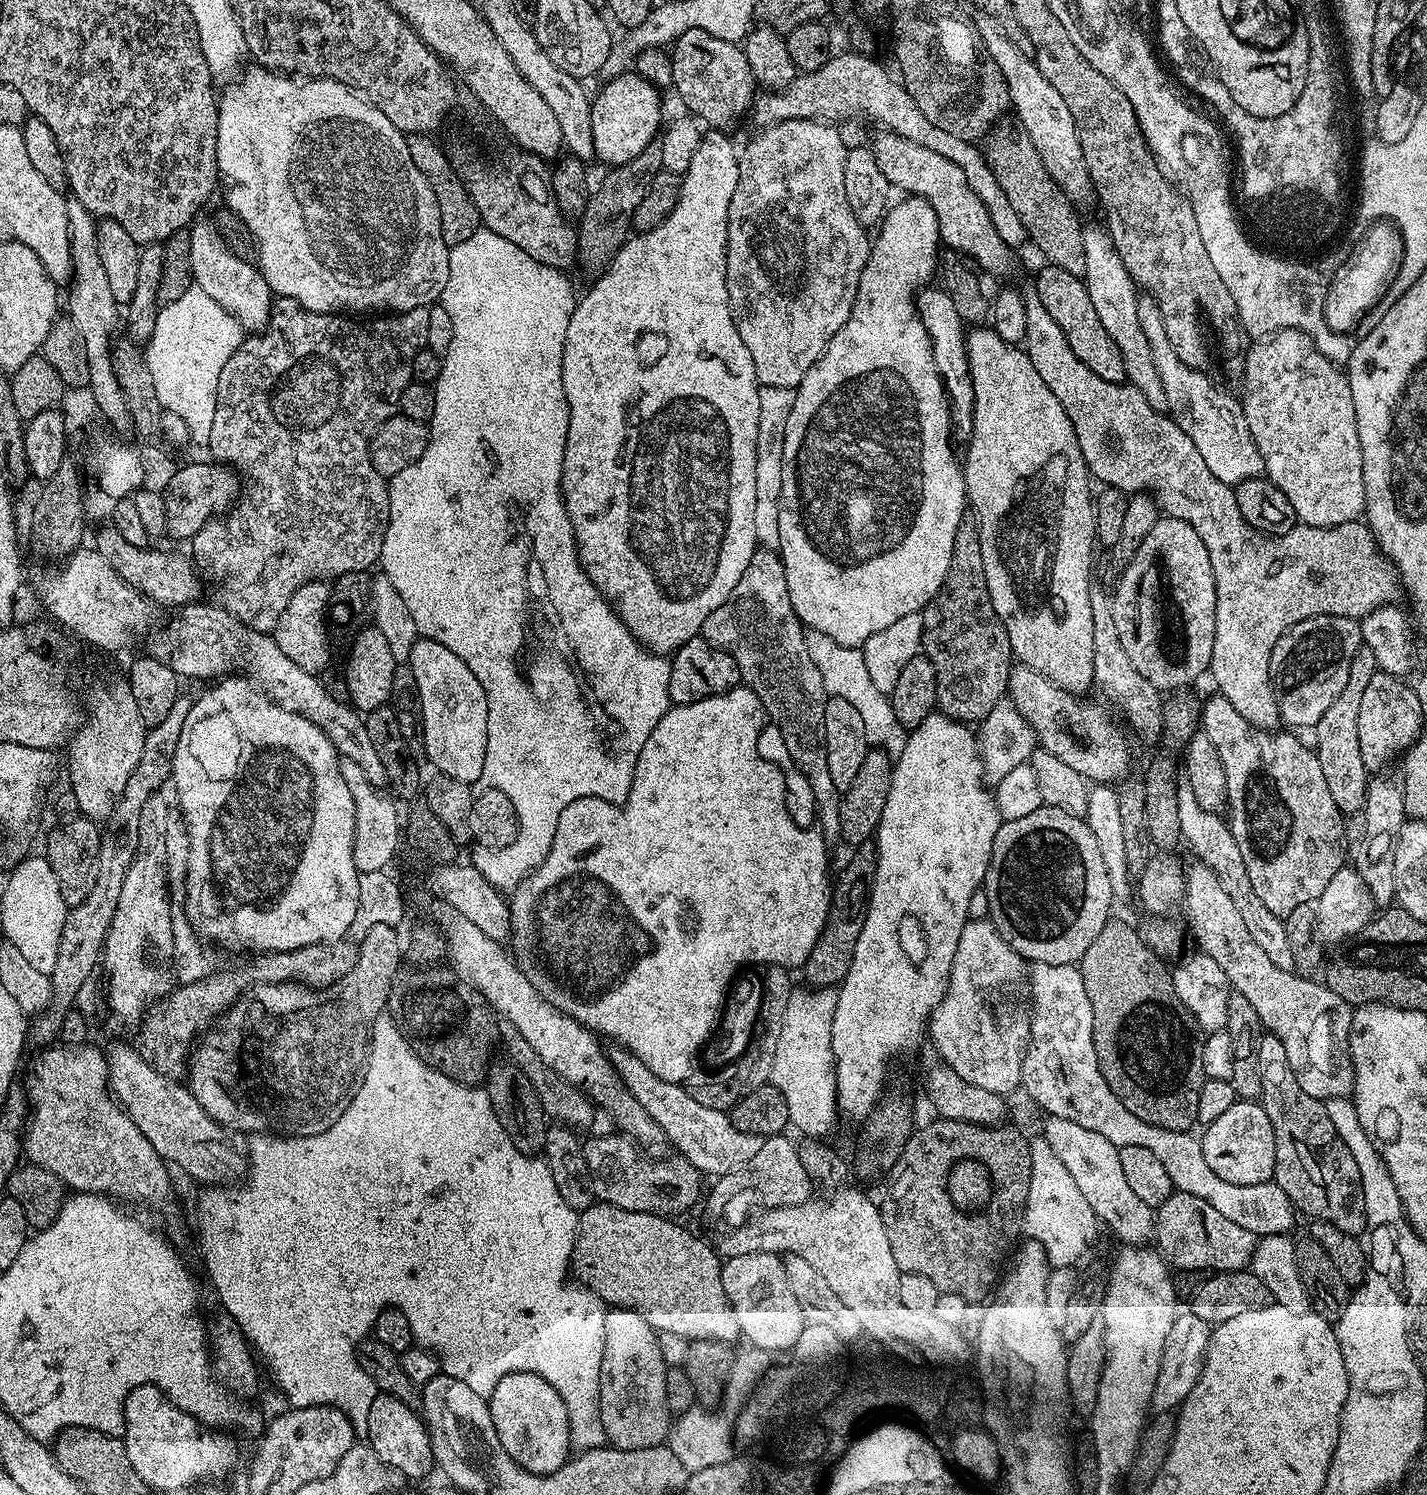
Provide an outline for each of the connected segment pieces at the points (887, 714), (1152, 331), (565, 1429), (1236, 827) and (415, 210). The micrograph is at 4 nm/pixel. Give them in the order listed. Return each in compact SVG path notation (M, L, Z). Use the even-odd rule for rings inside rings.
M805 631L806 651L814 666L818 666L818 674L822 674L822 686L828 696L843 698L858 709L862 722L866 726L866 738L872 748L881 748L887 756L898 757L908 741L909 729L904 727L892 709L889 693L877 690L874 682L870 682L870 674L866 670L866 658L860 648L844 648L834 638L826 638L821 632Z
M1150 294L1140 296L1138 302L1138 322L1146 330L1150 350L1154 354L1154 366L1158 366L1158 378L1162 378L1162 390L1166 390L1168 412L1182 430L1194 442L1198 454L1202 454L1206 466L1213 472L1214 478L1235 486L1246 478L1254 478L1264 472L1262 454L1254 446L1250 426L1246 426L1244 405L1228 392L1219 388L1217 381L1204 376L1198 370L1186 366L1170 346L1166 338L1166 326L1162 322L1160 307Z
M529 1372L506 1374L506 1378L494 1386L487 1402L494 1418L494 1430L498 1430L498 1438L514 1462L534 1474L548 1476L569 1460L572 1439L566 1418L566 1402L562 1402L558 1390L554 1390L546 1378Z
M1212 694L1200 708L1199 723L1202 731L1214 742L1218 758L1222 758L1222 770L1226 772L1228 803L1226 819L1228 827L1242 850L1246 861L1246 874L1254 885L1254 894L1262 898L1272 913L1285 917L1294 906L1312 904L1326 890L1330 878L1345 867L1344 860L1344 820L1345 813L1340 811L1338 802L1330 795L1326 777L1322 774L1322 762L1318 762L1315 751L1299 740L1299 735L1288 730L1269 730L1254 726L1230 706L1224 696Z
M252 66L241 84L232 84L225 92L221 91L218 107L216 170L222 188L228 191L223 203L231 212L238 214L242 222L246 222L250 234L256 239L258 267L277 297L290 298L311 312L329 314L399 314L435 305L443 297L446 278L450 278L450 245L442 238L438 198L434 198L430 182L422 178L422 170L414 166L405 133L399 132L382 110L331 76L300 79L259 66Z

